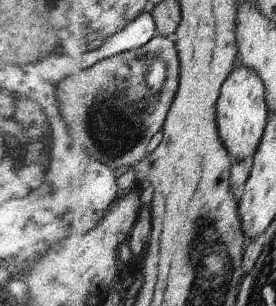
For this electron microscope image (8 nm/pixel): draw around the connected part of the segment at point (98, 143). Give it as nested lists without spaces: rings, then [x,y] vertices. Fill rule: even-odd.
[[[158,34],[147,46],[99,62],[87,70],[69,73],[57,86],[60,113],[75,146],[85,146],[95,160],[124,171],[138,165],[149,153],[151,140],[164,130],[169,111],[180,91],[182,62],[175,37]]]

